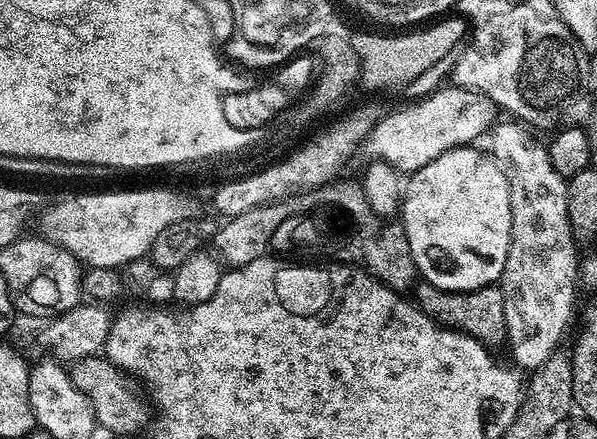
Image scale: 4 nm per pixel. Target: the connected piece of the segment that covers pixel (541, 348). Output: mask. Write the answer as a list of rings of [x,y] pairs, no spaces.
[[[513,118],[494,123],[492,155],[503,162],[505,177],[509,179],[511,190],[511,246],[499,287],[503,294],[505,311],[505,334],[507,345],[513,351],[513,361],[520,369],[532,370],[543,366],[547,358],[558,351],[561,339],[573,320],[573,303],[579,293],[579,241],[573,234],[569,217],[569,186],[567,180],[556,172],[549,157],[549,149],[536,140],[534,133],[526,125]]]

